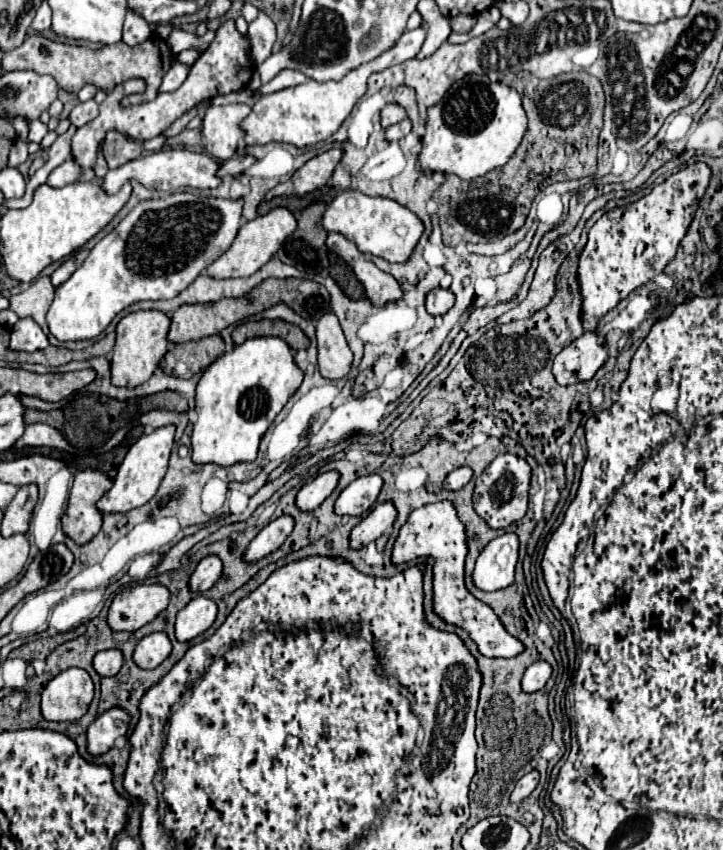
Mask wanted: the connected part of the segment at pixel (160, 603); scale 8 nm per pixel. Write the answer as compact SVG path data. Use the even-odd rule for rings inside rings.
M136 584L114 596L108 624L112 630L138 630L146 622L152 622L170 600L170 592L164 584Z

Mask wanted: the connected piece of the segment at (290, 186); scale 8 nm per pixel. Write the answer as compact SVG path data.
M332 148L332 150L326 150L324 154L308 160L302 168L298 168L292 174L292 178L274 186L264 196L264 200L272 200L274 196L302 196L302 194L308 194L308 192L322 188L328 182L328 178L332 176L342 154L344 154L344 150Z

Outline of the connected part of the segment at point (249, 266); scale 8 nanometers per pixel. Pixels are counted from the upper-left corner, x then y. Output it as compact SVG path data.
M274 208L264 216L258 216L238 230L238 236L234 238L232 246L218 258L214 260L208 268L206 274L212 278L236 278L236 276L250 276L258 268L262 268L282 246L282 242L296 230L296 218L288 208Z

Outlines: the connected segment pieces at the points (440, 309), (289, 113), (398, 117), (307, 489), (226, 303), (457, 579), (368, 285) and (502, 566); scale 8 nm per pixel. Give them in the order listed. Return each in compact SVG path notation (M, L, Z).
M434 288L428 292L426 296L426 310L432 316L442 316L446 314L450 308L454 306L454 294L450 290L442 290L442 288Z
M422 26L416 30L406 30L392 50L378 56L374 62L366 62L366 64L358 66L358 70L352 70L340 82L308 80L300 86L262 96L252 106L252 112L242 122L242 128L246 130L244 142L248 146L254 146L254 144L262 146L268 142L286 142L286 144L294 144L296 148L306 148L306 146L314 146L318 142L328 140L342 126L342 122L350 116L354 104L366 94L368 76L372 72L378 72L378 70L402 64L408 58L414 58L416 52L420 50L422 42L424 42Z
M386 104L382 108L382 126L384 128L388 128L392 124L398 124L404 118L406 118L406 110L402 106L398 106L398 104Z
M324 472L316 476L312 482L304 484L296 496L296 506L300 510L316 510L336 488L338 472Z
M266 278L264 282L260 282L256 288L252 288L246 296L242 298L222 298L218 302L210 302L210 304L194 304L194 306L180 306L174 314L172 314L172 324L170 324L170 332L168 332L168 340L174 344L182 344L182 342L190 342L190 340L200 340L206 336L214 336L220 334L224 328L228 328L230 324L236 324L240 320L246 320L258 312L264 312L276 304L284 302L286 306L290 306L296 314L300 314L302 318L316 322L322 314L326 314L330 310L330 296L328 290L312 280L298 280L298 278Z
M434 502L414 510L408 516L408 522L400 528L398 540L392 550L392 562L402 564L420 556L430 556L436 560L434 566L434 612L456 626L462 626L470 632L472 640L478 644L478 650L488 658L514 658L524 652L524 644L514 638L496 612L480 602L464 584L464 560L468 554L466 528L458 518L458 512L452 502Z
M330 232L328 240L326 240L326 246L332 252L336 252L340 258L346 260L346 264L354 270L358 282L364 286L366 298L374 306L384 306L390 300L400 300L402 298L402 290L400 290L398 282L394 278L390 278L390 274L378 270L374 266L374 262L370 258L366 258L362 252L358 252L354 242L346 240L338 232Z
M502 534L494 538L478 556L474 568L474 584L486 592L496 592L514 582L518 562L518 536Z

